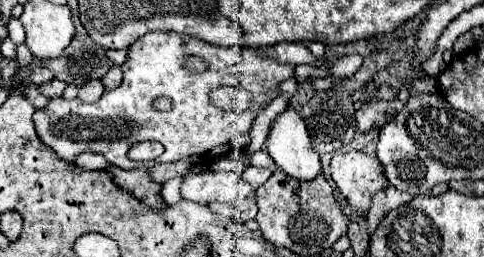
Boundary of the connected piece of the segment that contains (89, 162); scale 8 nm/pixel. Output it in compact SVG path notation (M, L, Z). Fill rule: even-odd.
M83 153L81 157L75 159L75 165L81 167L81 169L105 169L107 167L107 159L103 159L103 155L97 155L97 153Z

